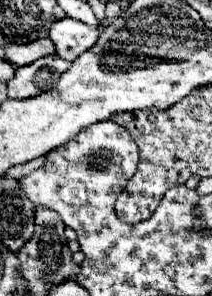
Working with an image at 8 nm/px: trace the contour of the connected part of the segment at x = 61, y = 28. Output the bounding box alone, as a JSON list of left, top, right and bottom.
[48,16,98,62]

